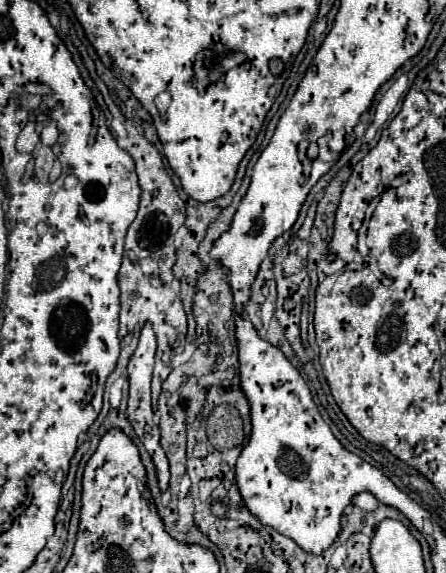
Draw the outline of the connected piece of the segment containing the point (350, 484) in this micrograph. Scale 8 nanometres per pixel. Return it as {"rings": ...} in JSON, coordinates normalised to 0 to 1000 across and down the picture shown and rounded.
{"rings":[[[531,558],[531,600],[536,600],[536,649],[540,649],[540,677],[563,705],[563,740],[567,754],[558,761],[558,775],[545,782],[531,799],[531,848],[545,876],[558,894],[576,901],[590,914],[617,921],[635,935],[652,939],[693,967],[724,967],[738,953],[751,949],[765,928],[765,901],[774,887],[787,880],[791,866],[805,859],[832,859],[850,876],[890,887],[899,897],[917,904],[922,914],[948,914],[957,894],[926,876],[913,859],[895,855],[854,820],[823,810],[805,796],[787,792],[769,782],[769,775],[747,761],[742,747],[729,740],[715,723],[688,667],[675,660],[666,642],[639,625],[639,618],[608,604],[599,593],[576,586],[576,576],[554,558]]]}

